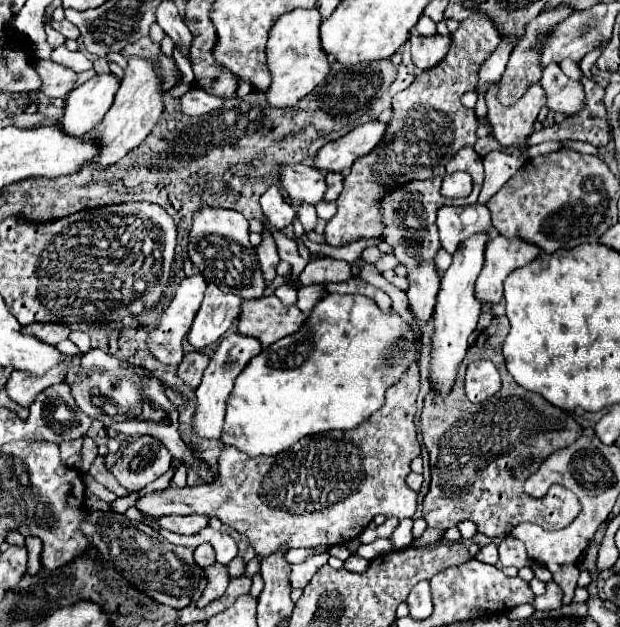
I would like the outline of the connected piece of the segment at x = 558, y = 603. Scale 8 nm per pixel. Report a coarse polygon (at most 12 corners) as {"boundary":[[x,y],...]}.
{"boundary":[[552,581],[532,607],[546,611],[562,607],[562,591]]}

